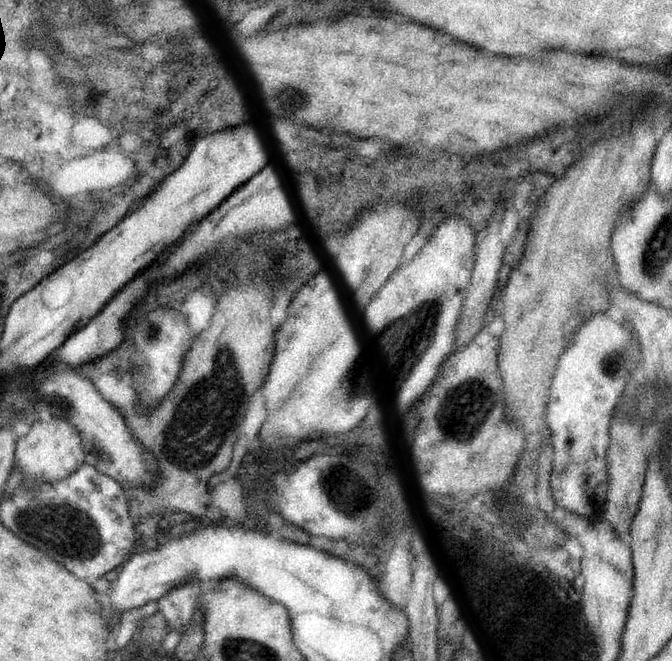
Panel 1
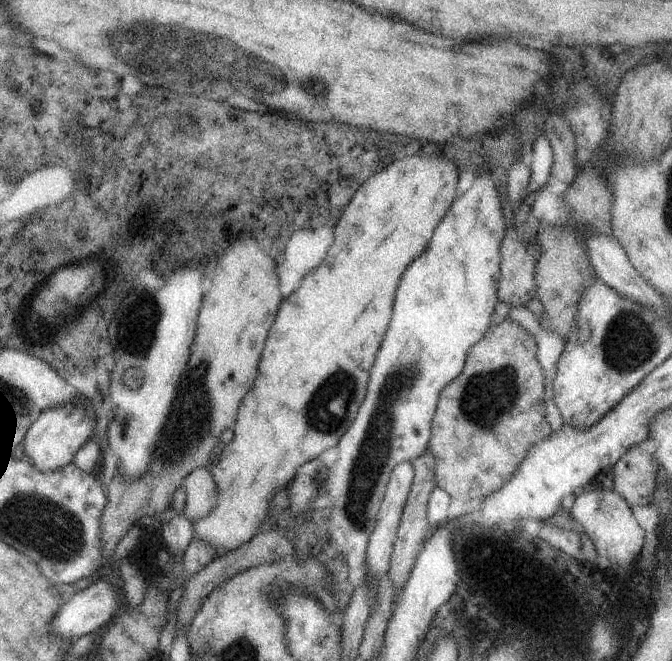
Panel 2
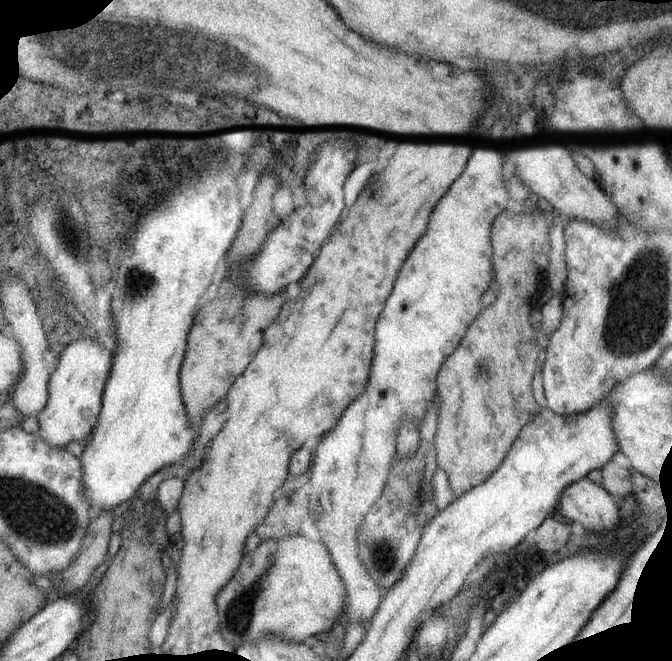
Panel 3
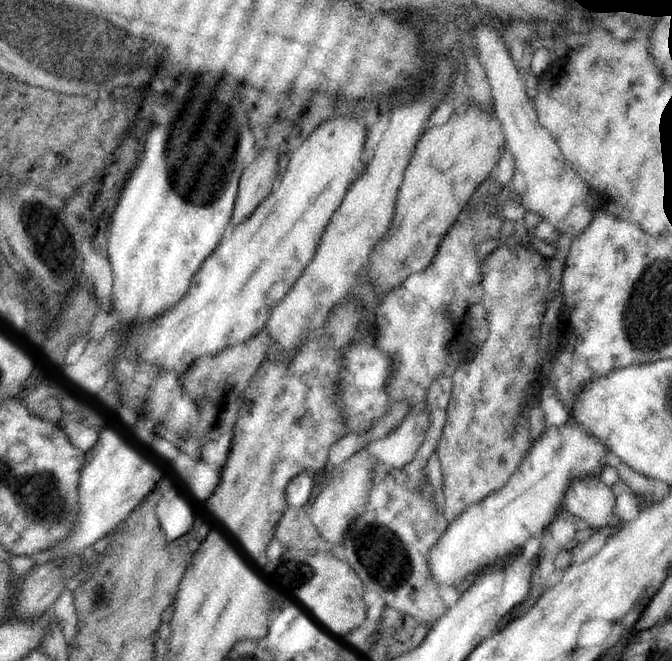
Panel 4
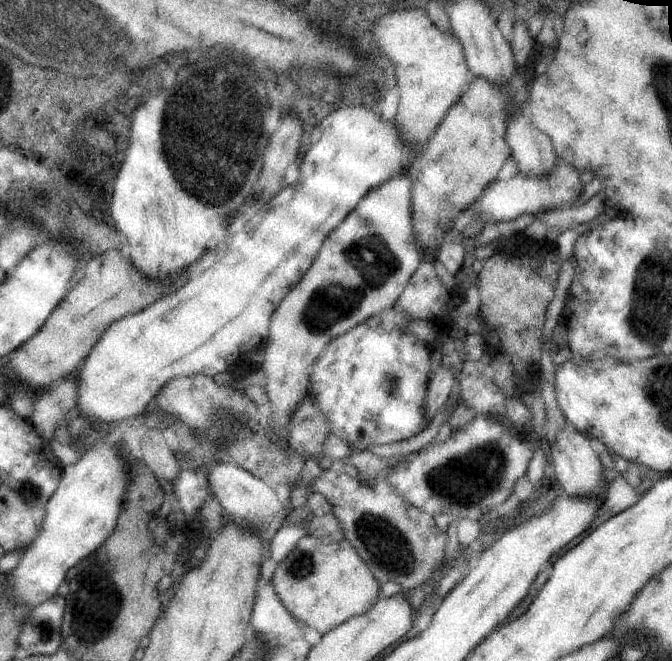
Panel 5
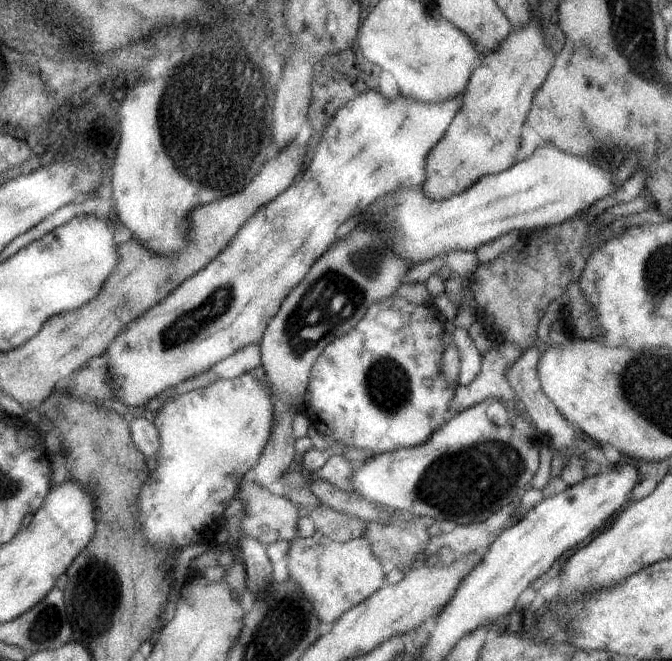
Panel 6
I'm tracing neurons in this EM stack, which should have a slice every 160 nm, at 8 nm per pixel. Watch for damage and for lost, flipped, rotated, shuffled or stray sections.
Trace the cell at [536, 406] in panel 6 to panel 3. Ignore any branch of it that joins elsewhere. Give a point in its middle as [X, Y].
[585, 503]

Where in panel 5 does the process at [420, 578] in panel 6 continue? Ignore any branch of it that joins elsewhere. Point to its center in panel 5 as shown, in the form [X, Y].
[343, 650]

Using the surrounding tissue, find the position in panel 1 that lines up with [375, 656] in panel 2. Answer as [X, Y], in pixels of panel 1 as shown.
[395, 646]

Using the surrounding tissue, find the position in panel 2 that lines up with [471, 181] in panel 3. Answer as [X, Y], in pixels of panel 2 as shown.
[477, 202]

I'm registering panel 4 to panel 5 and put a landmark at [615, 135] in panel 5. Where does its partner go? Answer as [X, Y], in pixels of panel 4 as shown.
[623, 137]

